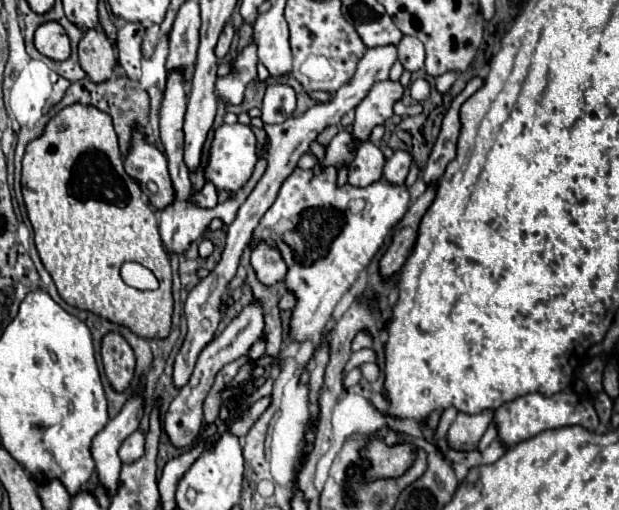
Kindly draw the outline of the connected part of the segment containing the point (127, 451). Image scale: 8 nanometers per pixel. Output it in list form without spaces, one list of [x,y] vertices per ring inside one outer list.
[[[137,430],[133,432],[123,444],[121,444],[121,450],[119,450],[119,458],[123,464],[131,464],[135,462],[137,458],[143,456],[143,446],[145,446],[145,436]]]

